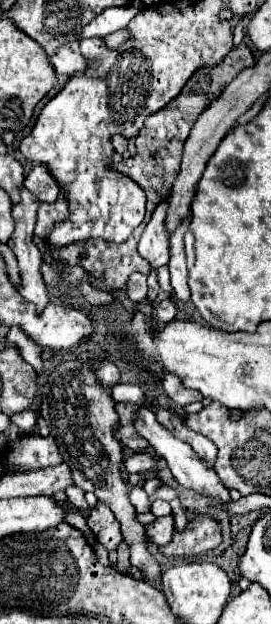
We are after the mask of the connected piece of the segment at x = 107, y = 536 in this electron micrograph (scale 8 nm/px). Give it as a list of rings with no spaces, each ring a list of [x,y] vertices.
[[[97,501],[97,505],[91,509],[87,517],[87,523],[99,543],[103,543],[109,551],[117,549],[117,543],[121,543],[121,525],[117,523],[115,515],[109,511],[107,503]]]

